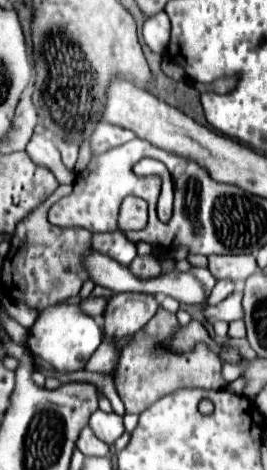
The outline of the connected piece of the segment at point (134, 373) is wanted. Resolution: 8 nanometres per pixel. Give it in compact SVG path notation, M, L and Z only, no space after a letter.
M159 309L159 313L149 321L145 329L141 329L141 341L137 345L129 345L125 353L121 353L119 365L117 365L117 377L115 385L119 391L121 401L125 403L127 413L143 413L149 409L155 401L159 401L165 395L175 393L177 389L223 389L227 383L221 377L221 359L215 353L209 353L205 345L197 345L193 353L165 353L165 357L149 357L149 345L161 345L169 333L173 333L173 325L177 325L177 319L173 313Z

